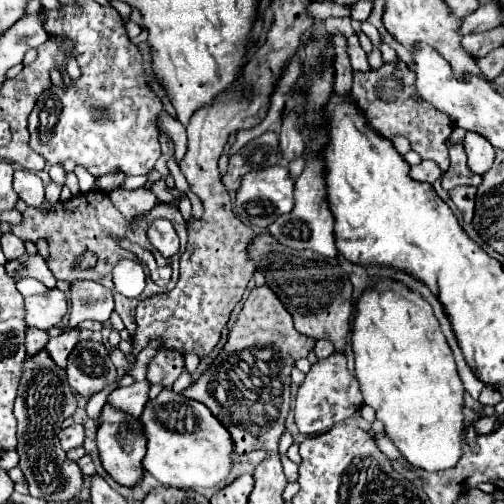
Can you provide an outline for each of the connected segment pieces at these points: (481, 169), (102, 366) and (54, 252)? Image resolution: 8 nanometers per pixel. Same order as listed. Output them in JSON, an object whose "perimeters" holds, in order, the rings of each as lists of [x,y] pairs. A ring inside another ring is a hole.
{"perimeters":[[[[466,132],[464,148],[466,148],[466,154],[468,154],[468,170],[470,172],[482,176],[482,174],[486,174],[492,168],[494,148],[480,134]]],[[[80,340],[68,356],[68,384],[80,396],[94,396],[96,392],[110,386],[130,386],[132,376],[118,378],[114,364],[110,362],[108,350],[102,342]]],[[[90,190],[90,192],[86,192],[86,194],[76,194],[76,196],[72,196],[70,200],[66,200],[66,202],[62,202],[62,200],[58,200],[58,202],[44,202],[42,208],[32,208],[32,206],[28,206],[28,208],[22,212],[22,222],[16,224],[16,226],[12,226],[12,228],[10,228],[10,234],[18,236],[22,242],[32,242],[32,244],[36,244],[38,240],[44,240],[44,242],[48,244],[46,264],[48,264],[48,268],[50,268],[50,272],[54,274],[56,280],[66,280],[66,282],[74,282],[74,280],[94,280],[94,282],[100,282],[102,286],[110,289],[114,295],[114,310],[116,310],[116,312],[120,314],[120,318],[124,320],[124,326],[126,326],[126,330],[130,332],[130,336],[134,336],[134,332],[136,332],[136,322],[134,322],[134,308],[132,308],[132,306],[136,306],[136,304],[138,304],[140,300],[144,300],[146,296],[152,296],[152,294],[156,294],[156,292],[170,290],[170,288],[176,286],[176,282],[178,282],[178,258],[180,258],[180,254],[176,254],[176,256],[170,258],[170,260],[162,260],[162,264],[170,264],[170,266],[172,266],[172,280],[170,280],[170,284],[168,284],[166,288],[160,288],[160,286],[156,286],[154,282],[146,282],[146,290],[140,294],[140,298],[132,298],[132,300],[122,298],[122,294],[116,292],[110,270],[102,272],[102,270],[98,270],[98,266],[94,266],[94,270],[74,270],[74,258],[78,258],[78,254],[82,254],[82,242],[102,242],[102,238],[106,238],[106,242],[110,242],[110,246],[118,246],[108,234],[114,234],[114,236],[118,236],[118,238],[128,238],[130,242],[140,244],[142,248],[154,252],[154,256],[156,256],[158,252],[152,248],[150,240],[146,238],[146,228],[148,228],[148,224],[150,224],[154,218],[172,220],[172,226],[174,226],[174,230],[176,230],[176,234],[178,234],[180,239],[180,250],[184,250],[184,248],[186,248],[186,242],[188,242],[188,228],[186,228],[186,222],[184,222],[184,218],[182,218],[180,210],[174,208],[174,206],[168,206],[168,204],[158,204],[150,214],[144,214],[142,218],[126,220],[126,218],[112,206],[108,194],[102,192],[102,190]],[[42,208],[46,208],[48,214],[42,214]]]]}

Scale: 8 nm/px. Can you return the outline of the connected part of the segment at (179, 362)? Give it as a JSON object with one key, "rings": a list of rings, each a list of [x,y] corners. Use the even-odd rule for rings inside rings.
{"rings":[[[158,352],[150,362],[146,370],[146,378],[150,384],[164,384],[170,388],[174,380],[184,370],[184,356],[180,352]]]}

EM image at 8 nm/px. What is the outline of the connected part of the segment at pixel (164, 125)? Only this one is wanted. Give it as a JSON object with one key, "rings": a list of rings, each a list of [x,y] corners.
{"rings":[[[160,116],[158,118],[158,128],[168,138],[172,138],[172,142],[176,144],[176,156],[174,158],[176,158],[176,164],[180,164],[180,160],[186,154],[186,130],[184,130],[184,126],[178,120],[170,118],[170,116]]]}

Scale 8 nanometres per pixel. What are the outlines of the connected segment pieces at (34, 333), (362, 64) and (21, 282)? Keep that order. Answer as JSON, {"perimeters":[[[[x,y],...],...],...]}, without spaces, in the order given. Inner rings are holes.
{"perimeters":[[[[28,328],[26,330],[26,354],[32,356],[32,354],[38,354],[46,342],[48,342],[48,334],[44,330],[38,330],[38,328]]],[[[350,36],[346,40],[346,52],[348,52],[348,58],[350,58],[350,66],[352,70],[370,70],[368,66],[368,60],[366,60],[366,52],[360,48],[360,42],[358,42],[358,36]]],[[[30,277],[19,279],[16,282],[16,287],[24,297],[35,294],[46,294],[50,291],[50,289],[45,287],[41,282]]]]}

